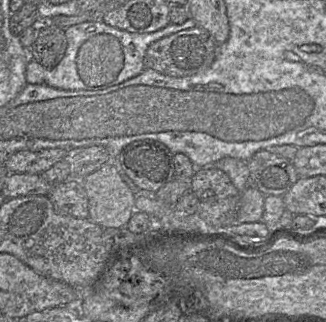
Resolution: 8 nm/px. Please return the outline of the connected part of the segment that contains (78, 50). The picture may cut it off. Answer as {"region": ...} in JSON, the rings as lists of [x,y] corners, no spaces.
{"region":[[[194,19],[183,24],[169,24],[153,33],[139,34],[114,28],[103,21],[84,22],[65,29],[67,49],[53,69],[47,69],[30,59],[26,68],[26,82],[47,85],[61,90],[103,90],[138,76],[145,69],[148,47],[161,38],[198,26]]]}

